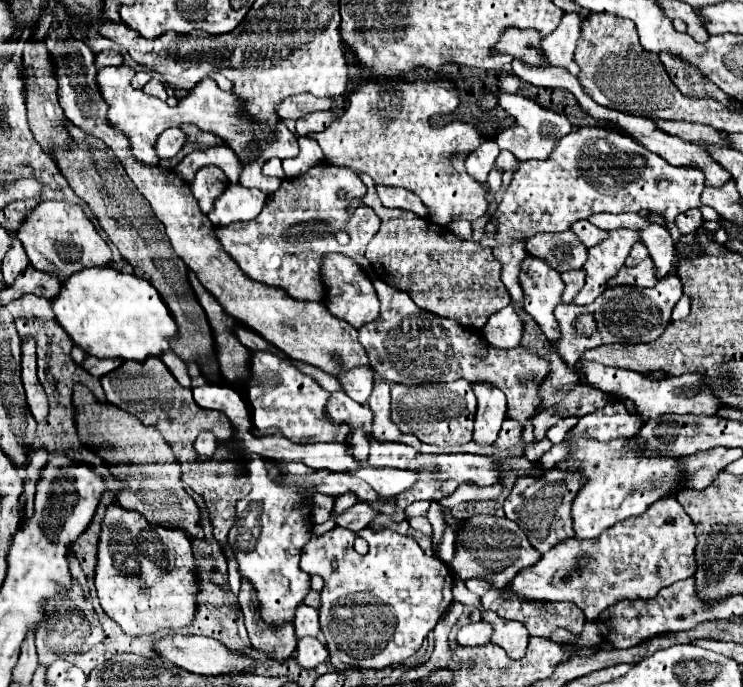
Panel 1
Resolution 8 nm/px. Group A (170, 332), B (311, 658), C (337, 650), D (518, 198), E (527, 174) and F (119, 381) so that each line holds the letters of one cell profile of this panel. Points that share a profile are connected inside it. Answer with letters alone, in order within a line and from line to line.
A
B
C
D E
F

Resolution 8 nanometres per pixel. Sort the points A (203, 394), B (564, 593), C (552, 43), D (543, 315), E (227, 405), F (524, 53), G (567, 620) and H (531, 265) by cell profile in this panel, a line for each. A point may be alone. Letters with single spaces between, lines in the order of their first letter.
A E
B
C
D H
F
G

